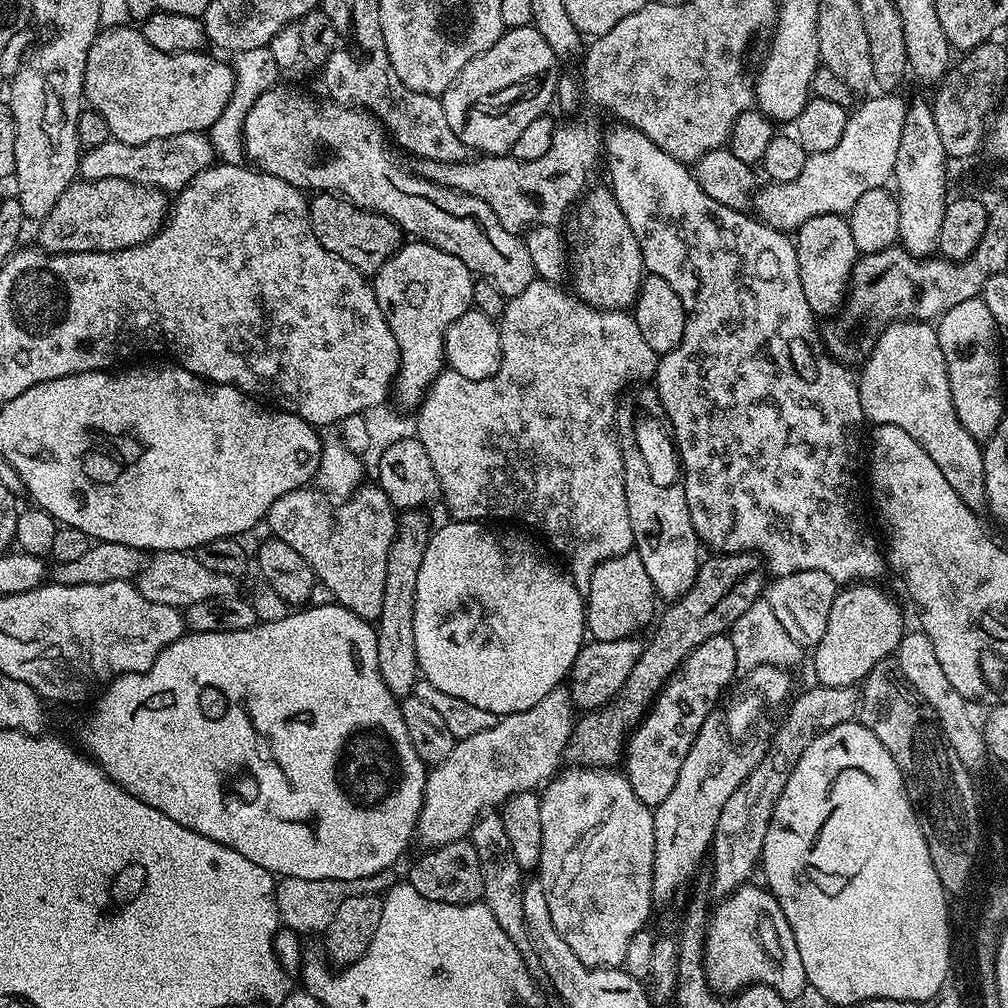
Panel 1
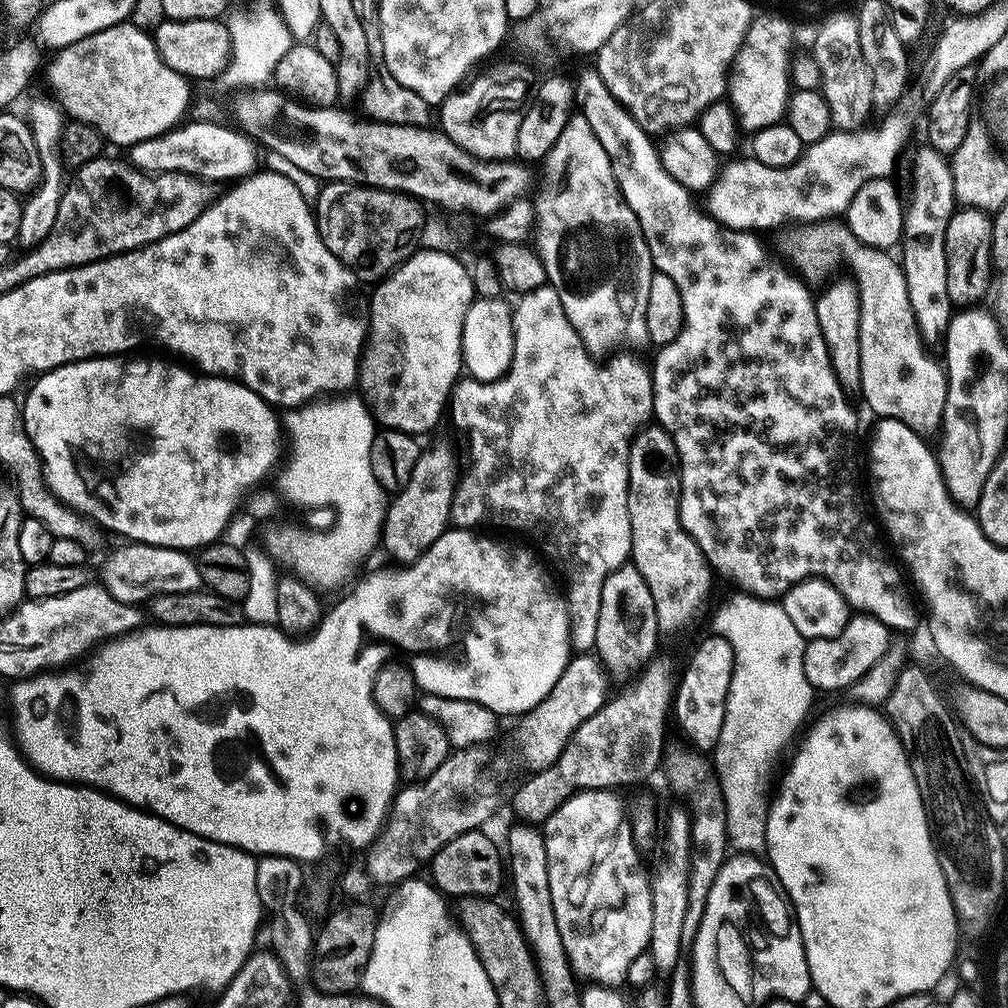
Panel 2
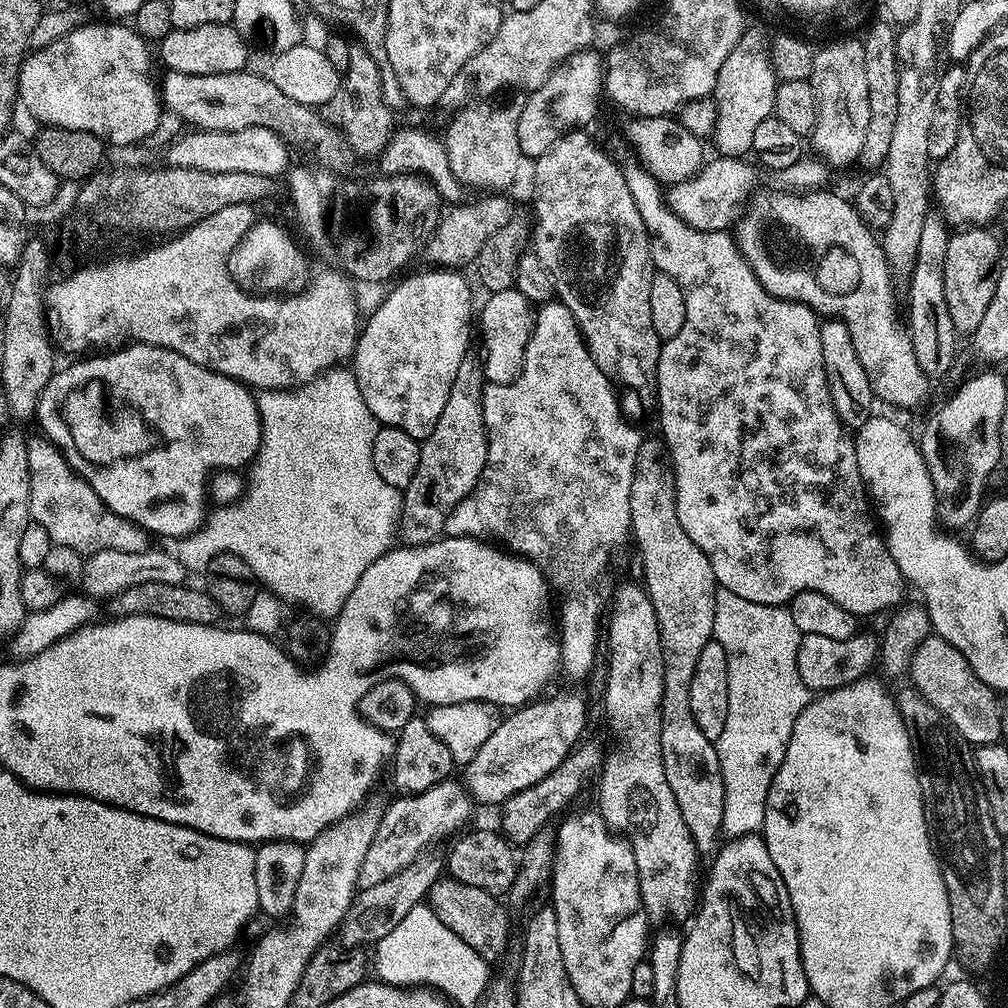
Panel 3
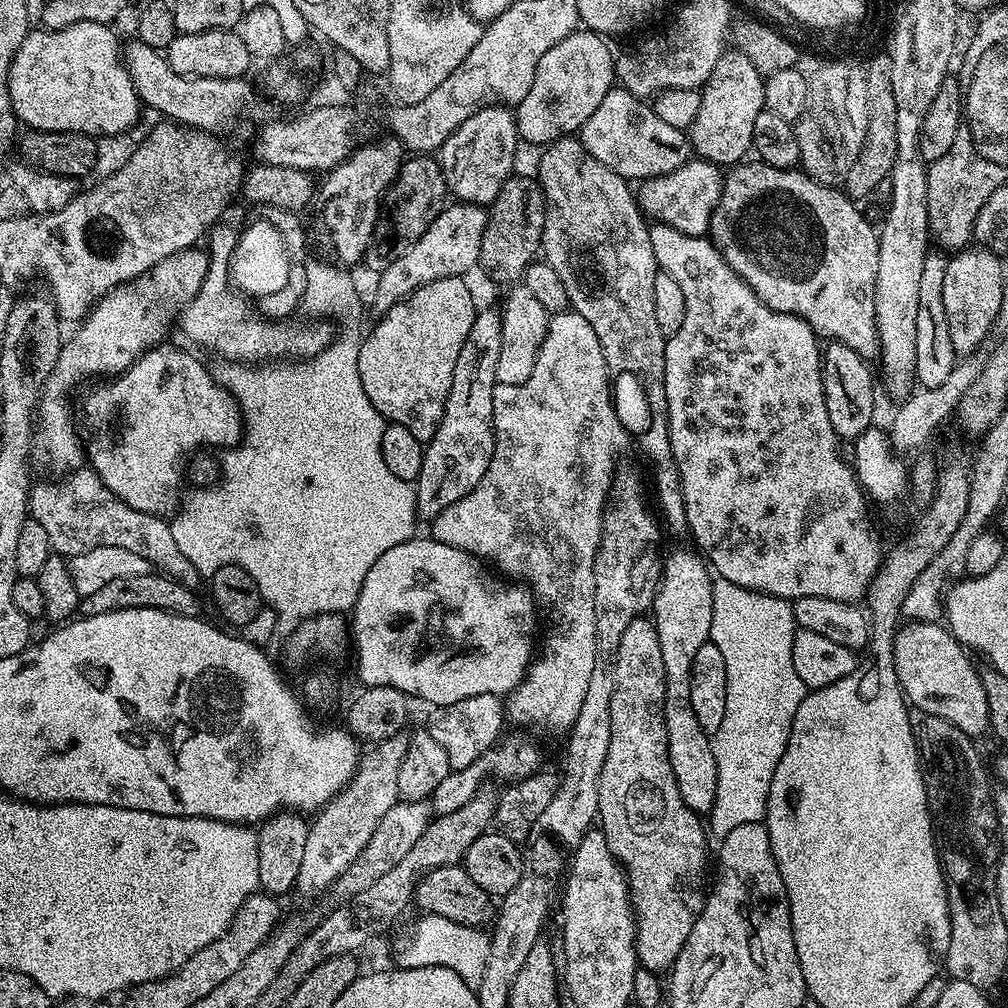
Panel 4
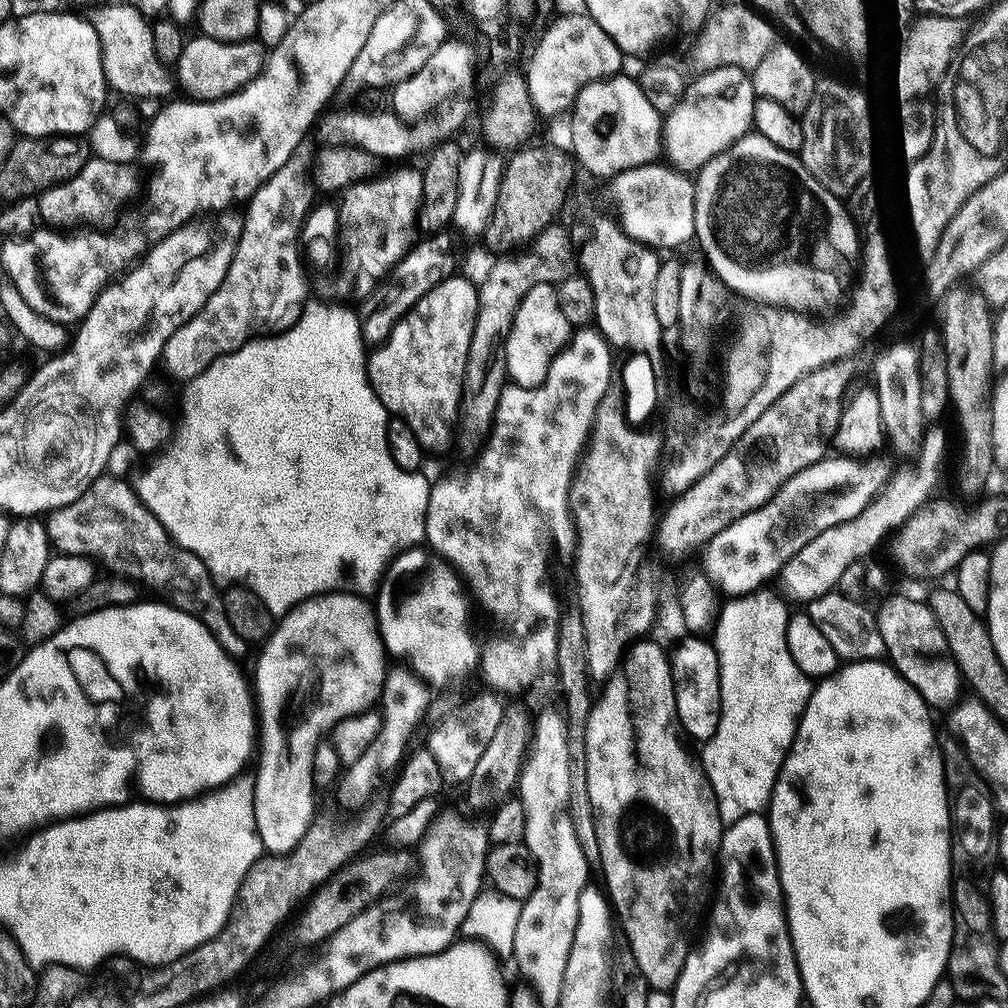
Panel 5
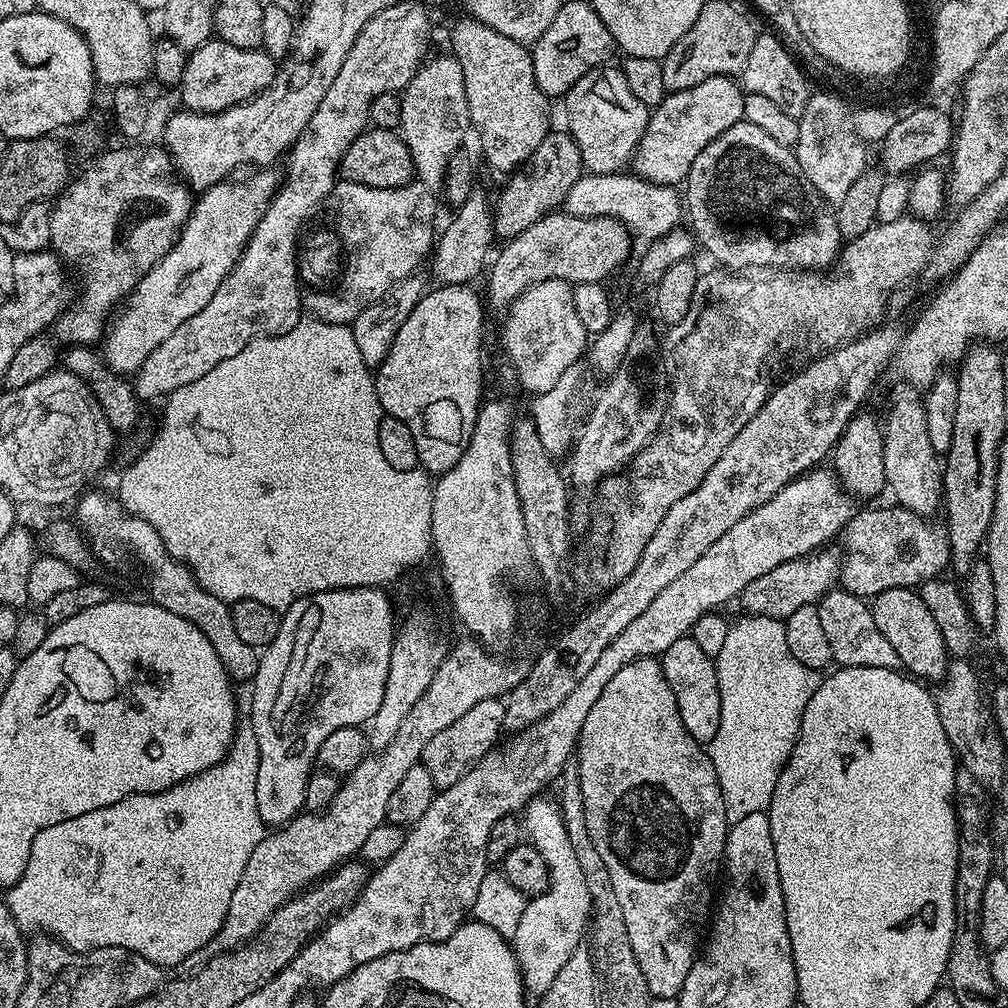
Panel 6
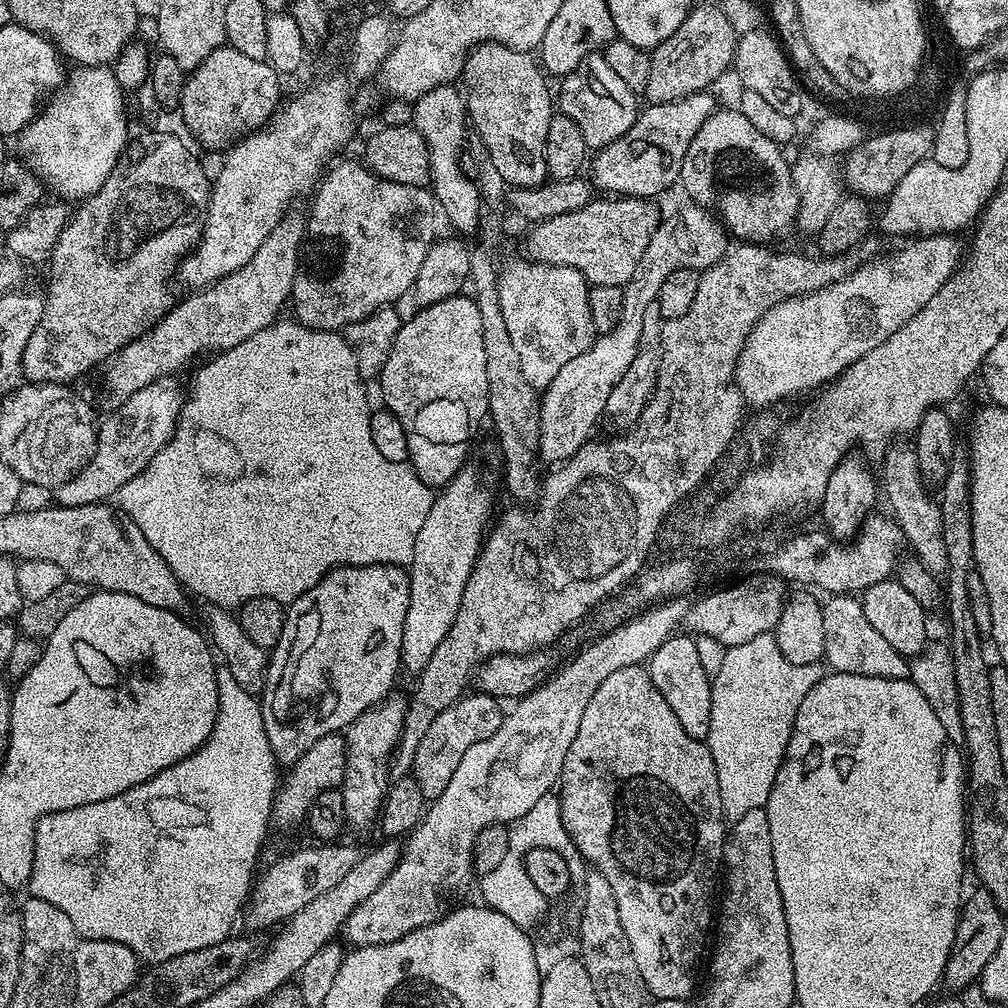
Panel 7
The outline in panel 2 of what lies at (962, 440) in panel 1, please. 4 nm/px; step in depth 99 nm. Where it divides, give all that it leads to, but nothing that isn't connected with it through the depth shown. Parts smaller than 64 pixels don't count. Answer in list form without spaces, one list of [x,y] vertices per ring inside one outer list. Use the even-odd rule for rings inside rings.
[[[829,218],[824,223],[820,222],[820,232],[812,230],[808,236],[802,238],[802,246],[808,248],[796,248],[796,256],[792,260],[798,260],[798,256],[814,256],[814,240],[828,240],[838,246],[842,246],[841,261],[850,258],[850,263],[846,265],[851,279],[856,285],[856,291],[860,293],[860,349],[862,350],[862,382],[860,383],[859,395],[864,396],[868,403],[868,408],[874,415],[880,416],[884,420],[897,420],[900,424],[905,424],[909,432],[915,432],[917,437],[935,437],[941,431],[943,422],[944,407],[947,402],[948,378],[941,361],[935,360],[931,356],[920,330],[916,325],[914,310],[910,306],[910,294],[906,290],[906,278],[901,261],[897,259],[891,251],[884,251],[878,248],[870,248],[862,244],[848,228],[847,223],[837,222]]]

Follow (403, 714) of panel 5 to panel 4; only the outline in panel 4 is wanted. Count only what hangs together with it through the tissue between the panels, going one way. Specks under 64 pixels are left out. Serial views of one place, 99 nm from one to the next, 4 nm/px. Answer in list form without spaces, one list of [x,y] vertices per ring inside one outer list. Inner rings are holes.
[[[402,731],[397,736],[373,744],[361,755],[360,764],[350,782],[329,804],[315,813],[308,826],[306,850],[302,853],[302,866],[298,870],[295,891],[304,896],[320,896],[331,889],[336,880],[352,865],[354,858],[366,850],[366,842],[374,838],[378,822],[400,800],[398,773],[406,757],[409,733]]]

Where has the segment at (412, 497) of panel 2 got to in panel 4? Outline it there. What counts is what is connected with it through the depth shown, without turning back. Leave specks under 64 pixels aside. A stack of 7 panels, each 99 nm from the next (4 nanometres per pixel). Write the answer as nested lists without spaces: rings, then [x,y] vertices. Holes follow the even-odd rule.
[[[481,307],[474,318],[474,326],[470,326],[470,334],[466,334],[466,342],[462,342],[462,354],[458,354],[458,362],[454,362],[454,378],[450,382],[450,394],[446,398],[446,406],[442,414],[442,422],[438,422],[438,430],[434,438],[424,444],[422,470],[414,482],[416,490],[416,514],[421,521],[430,522],[446,506],[454,506],[486,474],[492,457],[492,447],[496,445],[496,429],[492,427],[492,411],[494,410],[494,390],[496,389],[496,367],[498,354],[502,350],[502,326],[500,313],[494,307]]]

